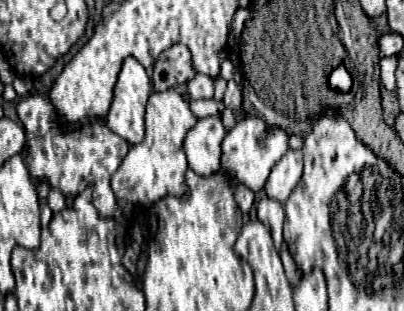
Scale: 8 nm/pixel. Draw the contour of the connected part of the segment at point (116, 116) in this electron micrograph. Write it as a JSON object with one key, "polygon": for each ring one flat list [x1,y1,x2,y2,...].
{"polygon":[[127,56,123,60,123,66,121,66,121,72,119,72,119,78,117,78,117,84,113,90,113,102,111,102,109,114,105,116,105,126,111,132,115,132,117,136,125,138,127,144,131,144,131,146,143,142,143,136,145,136,145,104,147,104,147,98,151,92,153,92,153,86,151,86,151,78,147,76,145,68,133,56]]}

